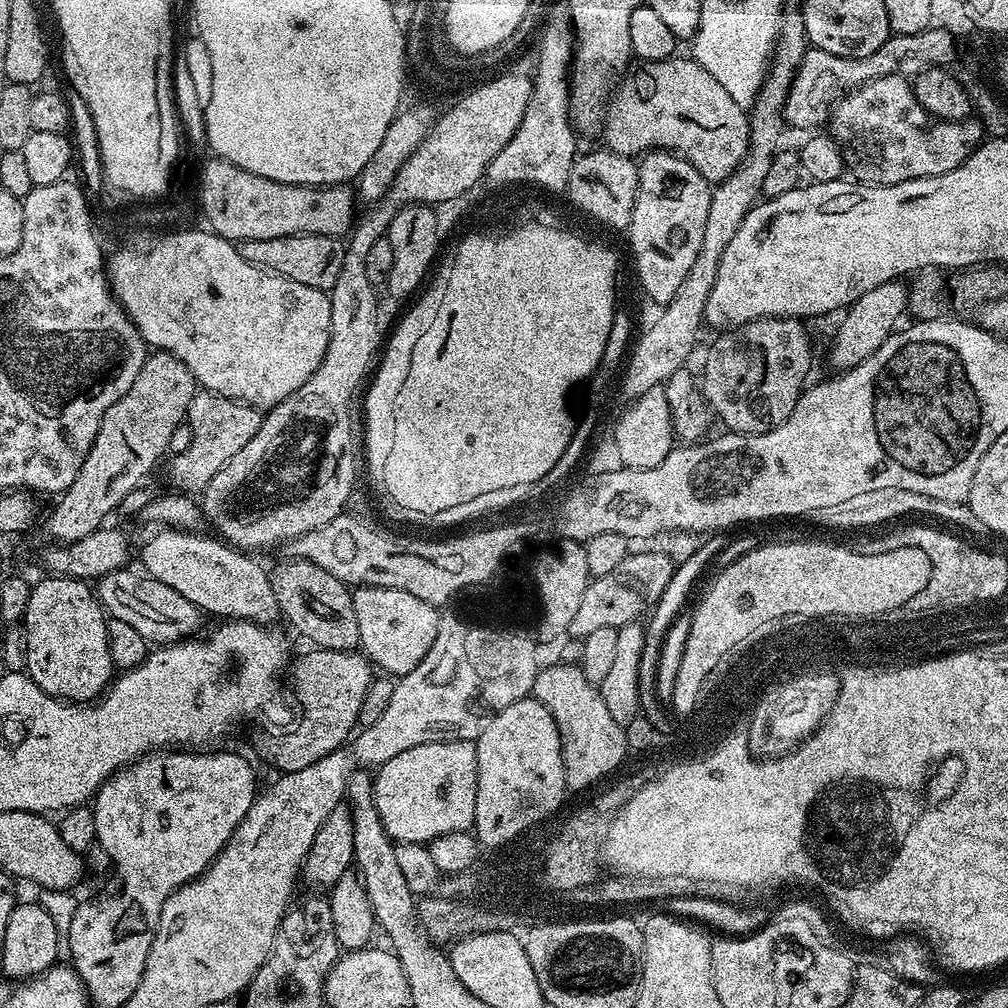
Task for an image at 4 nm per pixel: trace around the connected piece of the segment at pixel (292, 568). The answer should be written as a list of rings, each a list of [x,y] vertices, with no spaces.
[[[284,558],[281,564],[271,565],[268,573],[270,586],[274,586],[274,598],[280,607],[280,616],[288,619],[302,635],[318,648],[329,648],[339,652],[359,649],[358,619],[349,585],[334,574],[314,566],[309,560]]]

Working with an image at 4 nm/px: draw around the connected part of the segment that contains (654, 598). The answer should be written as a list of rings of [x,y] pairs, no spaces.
[[[633,551],[615,570],[610,570],[610,574],[597,576],[589,583],[586,594],[582,594],[578,614],[574,614],[574,622],[568,627],[568,636],[583,638],[597,629],[618,629],[639,621],[644,611],[647,613],[656,607],[676,569],[677,565],[664,552]]]

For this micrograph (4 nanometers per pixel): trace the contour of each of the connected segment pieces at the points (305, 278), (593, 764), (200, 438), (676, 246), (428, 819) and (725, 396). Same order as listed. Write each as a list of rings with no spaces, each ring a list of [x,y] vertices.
[[[294,235],[286,238],[254,238],[239,241],[238,251],[246,262],[265,269],[277,276],[290,278],[303,285],[330,290],[342,268],[345,245],[341,239],[324,235]]]
[[[579,663],[552,664],[549,668],[541,667],[534,678],[531,695],[538,702],[542,702],[542,706],[546,706],[546,710],[550,710],[550,714],[558,726],[564,754],[566,782],[573,793],[580,792],[583,788],[598,783],[603,776],[610,775],[623,762],[624,755],[629,755],[630,749],[624,737],[625,725],[614,722],[614,718],[610,718],[610,709],[607,708],[606,702],[602,702],[599,687],[590,683]]]
[[[207,390],[196,391],[192,399],[192,408],[194,416],[196,412],[196,420],[191,421],[190,446],[186,446],[186,450],[175,453],[171,457],[172,461],[171,459],[167,461],[168,476],[176,487],[173,489],[184,494],[203,493],[210,478],[214,478],[214,474],[218,474],[218,470],[222,470],[222,466],[226,466],[226,462],[230,462],[230,458],[234,458],[234,454],[238,454],[238,450],[242,450],[242,446],[246,446],[246,442],[250,442],[254,434],[258,434],[262,419],[261,409]]]
[[[674,152],[643,153],[638,167],[638,190],[626,235],[636,255],[636,276],[645,294],[657,306],[663,306],[678,294],[686,274],[690,274],[690,266],[694,266],[694,258],[698,258],[698,250],[702,250],[713,185]]]
[[[443,740],[402,750],[390,762],[379,765],[372,793],[380,821],[393,841],[427,845],[451,832],[467,832],[476,823],[476,745],[470,740]]]
[[[775,316],[769,320],[755,320],[753,324],[717,335],[704,360],[702,391],[715,419],[721,420],[727,431],[745,432],[747,436],[766,434],[790,418],[801,392],[809,383],[808,371],[812,368],[812,340],[800,324],[803,323],[796,318]]]

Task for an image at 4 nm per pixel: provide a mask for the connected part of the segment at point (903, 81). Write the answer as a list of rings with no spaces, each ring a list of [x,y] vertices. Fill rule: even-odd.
[[[883,76],[849,92],[830,113],[830,135],[844,149],[847,171],[861,184],[897,184],[962,166],[986,133],[979,120],[936,120],[918,102],[907,76]]]

